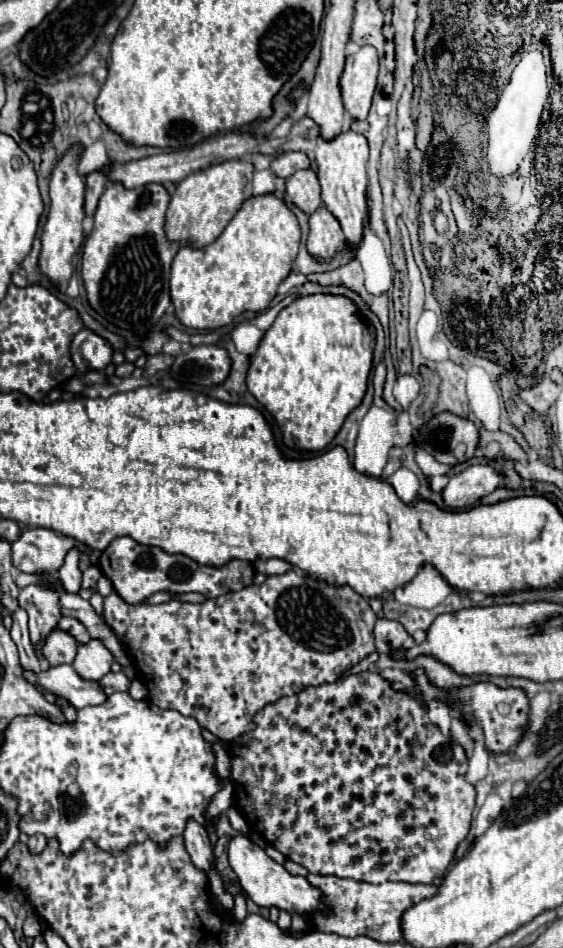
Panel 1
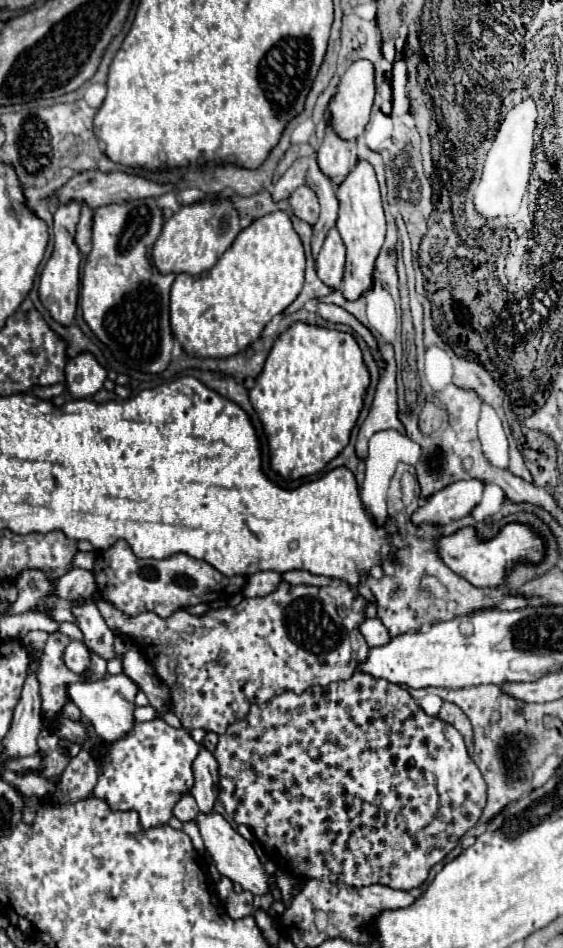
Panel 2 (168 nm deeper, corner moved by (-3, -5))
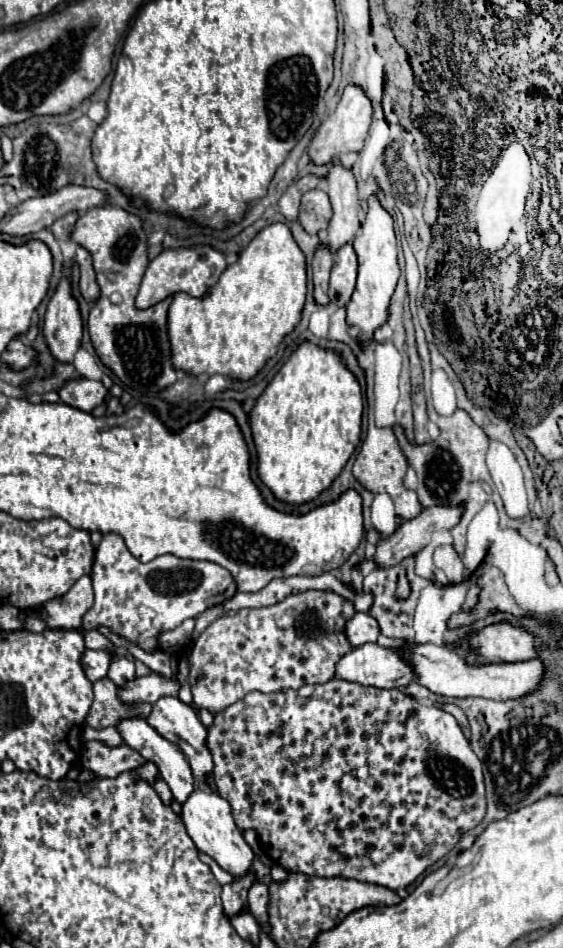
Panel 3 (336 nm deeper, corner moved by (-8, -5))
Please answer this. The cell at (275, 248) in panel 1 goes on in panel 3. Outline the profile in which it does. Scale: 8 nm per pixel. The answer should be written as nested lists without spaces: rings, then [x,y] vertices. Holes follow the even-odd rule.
[[[279,222],[263,228],[239,254],[239,260],[227,266],[217,284],[203,298],[191,298],[183,292],[173,296],[167,316],[173,368],[183,370],[191,376],[227,374],[233,380],[251,380],[267,364],[267,360],[277,354],[281,340],[291,334],[299,324],[301,310],[305,304],[305,292],[305,256],[295,244],[289,228]]]

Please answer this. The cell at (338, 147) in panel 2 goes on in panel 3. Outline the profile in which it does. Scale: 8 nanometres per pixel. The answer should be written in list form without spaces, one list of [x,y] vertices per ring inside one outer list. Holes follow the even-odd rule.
[[[341,164],[333,166],[327,180],[327,194],[333,204],[333,218],[327,228],[329,250],[337,254],[337,248],[351,244],[353,236],[359,232],[359,198],[357,184],[351,170],[345,170]]]

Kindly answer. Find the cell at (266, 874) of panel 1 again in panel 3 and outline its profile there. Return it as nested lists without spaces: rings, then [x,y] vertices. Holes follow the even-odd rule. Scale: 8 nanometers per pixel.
[[[201,788],[193,790],[185,800],[185,804],[181,804],[181,820],[195,846],[207,856],[211,856],[223,870],[227,870],[235,878],[241,878],[249,872],[253,864],[253,850],[243,840],[243,832],[235,826],[229,802],[223,800],[217,792],[201,790]]]

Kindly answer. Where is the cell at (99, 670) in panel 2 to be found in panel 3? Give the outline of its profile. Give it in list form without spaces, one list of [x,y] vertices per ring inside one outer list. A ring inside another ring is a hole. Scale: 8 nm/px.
[[[109,678],[95,682],[93,690],[95,690],[95,700],[85,722],[91,728],[107,728],[107,726],[115,726],[117,720],[125,720],[133,716],[147,718],[151,714],[153,708],[151,704],[139,704],[135,708],[121,704],[121,700],[117,700],[117,688]]]

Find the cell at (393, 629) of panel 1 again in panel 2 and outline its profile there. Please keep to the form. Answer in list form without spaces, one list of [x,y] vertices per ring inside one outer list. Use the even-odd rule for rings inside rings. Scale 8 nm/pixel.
[[[374,618],[374,620],[364,620],[364,624],[360,626],[360,632],[362,632],[362,636],[366,638],[366,642],[368,642],[370,648],[384,646],[384,644],[388,644],[388,640],[390,640],[388,628],[384,628],[384,624],[380,624],[378,618]]]

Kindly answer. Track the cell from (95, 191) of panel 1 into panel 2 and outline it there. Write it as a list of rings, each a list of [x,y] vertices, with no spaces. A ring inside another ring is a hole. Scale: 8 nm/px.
[[[88,204],[82,206],[82,216],[78,222],[78,230],[76,230],[76,244],[80,248],[82,254],[90,252],[90,236],[92,236],[92,208],[88,208]]]

